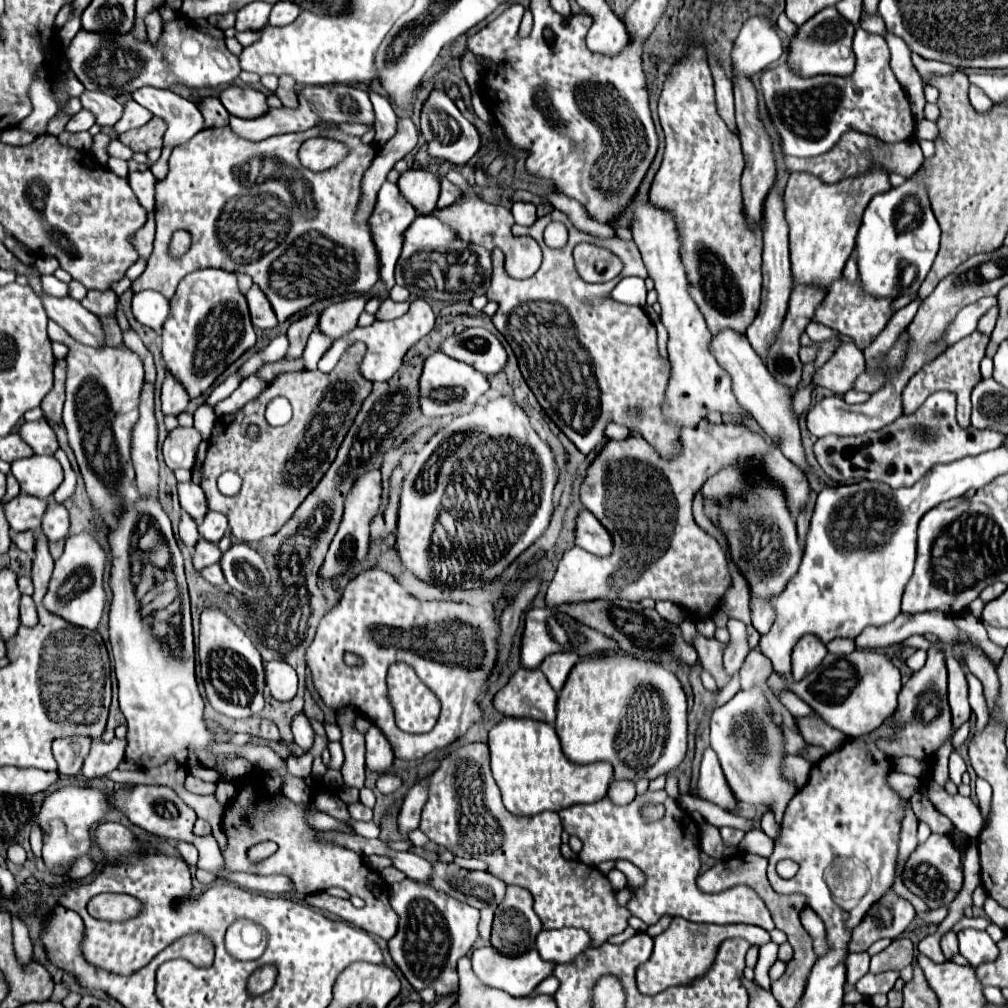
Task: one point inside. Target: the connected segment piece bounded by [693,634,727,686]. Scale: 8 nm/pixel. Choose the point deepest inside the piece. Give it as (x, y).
(711, 651)

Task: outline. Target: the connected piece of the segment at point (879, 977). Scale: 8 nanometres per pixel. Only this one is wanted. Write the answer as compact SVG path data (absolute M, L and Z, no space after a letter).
M889 970L889 972L881 972L881 974L865 974L859 982L857 982L857 990L863 996L875 996L875 994L887 994L893 986L895 980L899 978L899 972Z

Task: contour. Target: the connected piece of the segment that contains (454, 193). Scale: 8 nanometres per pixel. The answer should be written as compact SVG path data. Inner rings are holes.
M441 178L441 196L437 202L437 208L447 208L451 204L455 204L461 196L459 196L459 188L455 184L451 184L447 178Z

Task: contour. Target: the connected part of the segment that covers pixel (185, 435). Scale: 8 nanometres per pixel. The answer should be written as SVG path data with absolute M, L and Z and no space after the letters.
M177 426L175 430L169 432L169 436L163 442L165 464L171 470L177 470L177 468L191 470L195 464L195 456L197 456L197 448L199 448L201 440L203 438L195 428Z

